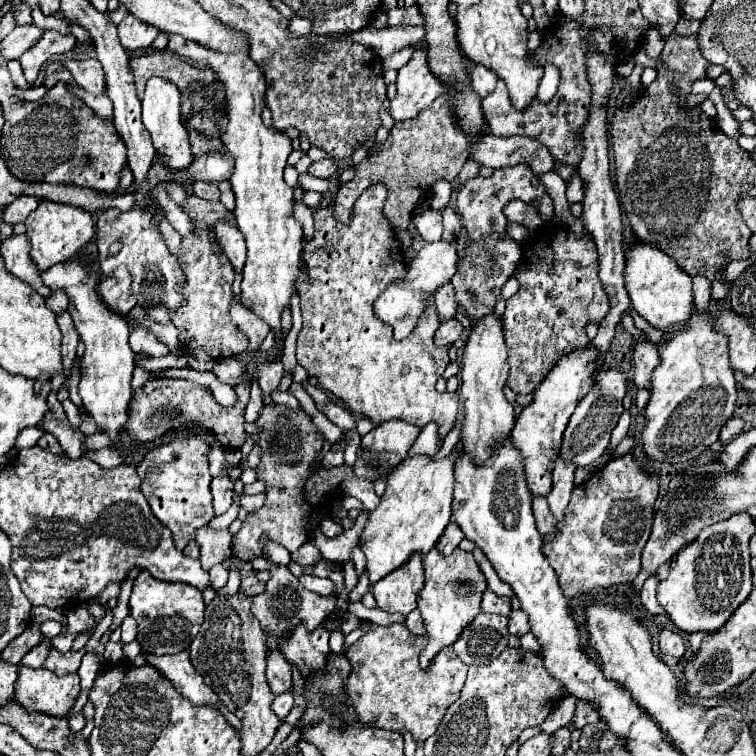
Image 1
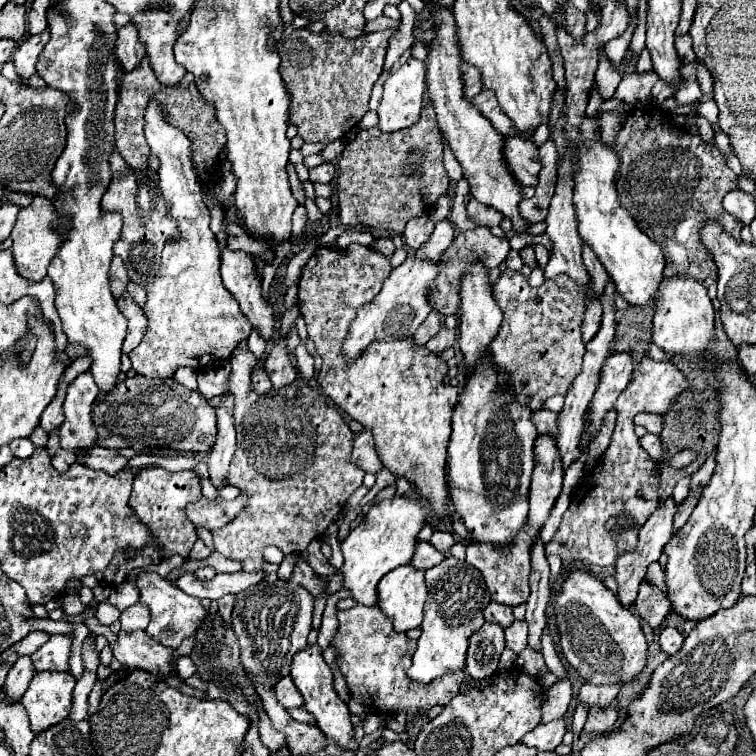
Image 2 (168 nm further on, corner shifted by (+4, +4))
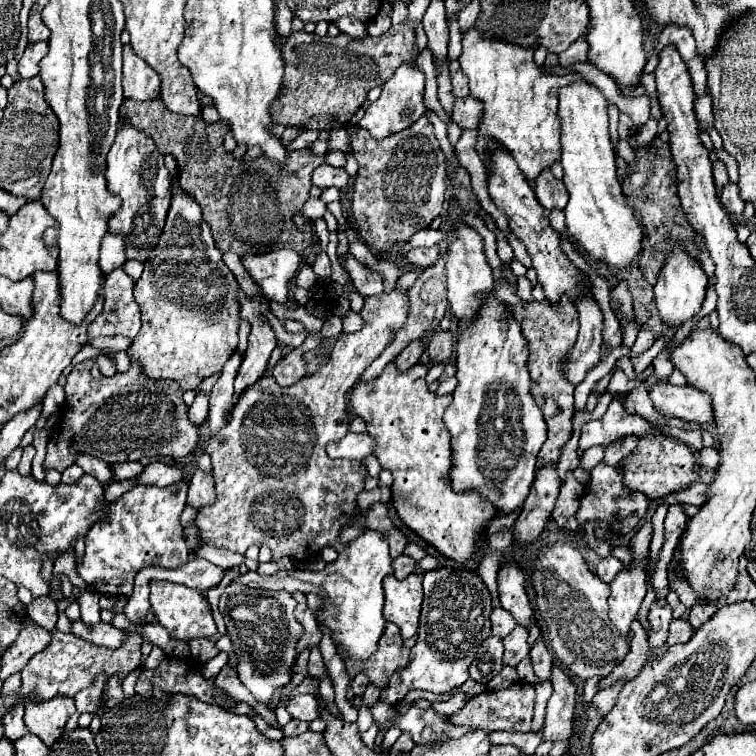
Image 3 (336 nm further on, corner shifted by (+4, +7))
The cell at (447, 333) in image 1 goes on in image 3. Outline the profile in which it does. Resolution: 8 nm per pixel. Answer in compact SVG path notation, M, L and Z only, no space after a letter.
M439 331L431 337L427 351L433 359L433 363L447 363L453 351L453 335L451 331Z

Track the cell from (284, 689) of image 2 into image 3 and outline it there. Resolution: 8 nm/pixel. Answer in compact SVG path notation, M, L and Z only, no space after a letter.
M293 695L287 701L287 711L291 717L309 723L317 717L317 699L313 695Z

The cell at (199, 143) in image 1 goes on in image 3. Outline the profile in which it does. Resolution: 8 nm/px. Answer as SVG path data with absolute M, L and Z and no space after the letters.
M161 97L147 101L125 99L121 105L121 119L139 133L147 133L155 141L159 153L171 153L177 159L181 185L197 197L203 217L211 225L217 247L223 253L233 251L237 255L245 255L279 247L301 253L313 241L309 231L311 221L305 225L305 231L297 231L291 217L301 211L303 203L309 199L311 173L323 163L323 155L311 157L309 149L301 149L289 151L287 165L283 167L265 161L265 157L257 157L253 163L245 165L233 159L231 153L225 153L223 137L227 133L227 125L223 121L205 123L201 115L187 117L173 113L165 107Z

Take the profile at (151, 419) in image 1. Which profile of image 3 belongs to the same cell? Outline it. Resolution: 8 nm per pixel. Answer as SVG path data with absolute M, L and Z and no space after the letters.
M87 359L73 367L67 375L65 395L67 405L59 429L51 435L47 445L45 469L53 467L63 471L75 461L73 451L69 449L71 433L75 435L75 447L101 457L105 463L117 461L139 461L141 457L187 457L197 449L199 429L189 421L189 407L181 399L181 389L169 385L167 381L153 381L143 375L135 375L135 365L127 373L117 373L113 377L93 379L91 377L93 359Z

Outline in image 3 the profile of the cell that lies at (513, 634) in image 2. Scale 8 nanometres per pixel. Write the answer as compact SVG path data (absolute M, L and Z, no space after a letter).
M517 625L517 627L503 639L503 645L505 645L503 663L505 663L505 665L515 667L521 659L525 659L525 657L529 655L529 643L527 643L527 637L529 637L529 633L525 631L525 627Z

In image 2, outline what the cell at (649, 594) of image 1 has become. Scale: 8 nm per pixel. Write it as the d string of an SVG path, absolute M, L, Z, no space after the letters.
M643 582L635 602L635 610L651 628L659 628L671 612L671 604L669 598L657 586Z

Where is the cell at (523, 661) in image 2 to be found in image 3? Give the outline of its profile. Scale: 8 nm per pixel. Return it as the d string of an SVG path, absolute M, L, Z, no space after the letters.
M525 657L517 667L517 673L519 673L519 679L525 681L525 683L537 683L537 675L533 673L533 667L531 667L531 659Z

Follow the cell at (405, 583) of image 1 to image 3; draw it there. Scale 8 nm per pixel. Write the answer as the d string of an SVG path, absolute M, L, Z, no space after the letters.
M413 573L401 581L393 575L387 575L383 587L385 587L385 607L383 607L385 619L401 629L403 639L413 637L417 633L419 611L423 601L421 573Z

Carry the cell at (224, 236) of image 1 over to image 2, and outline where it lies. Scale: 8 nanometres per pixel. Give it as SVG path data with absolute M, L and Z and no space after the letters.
M223 248L221 258L223 258L221 260L221 278L223 278L225 288L239 302L241 312L243 312L243 316L247 316L251 328L255 328L261 338L271 340L273 332L275 332L277 314L275 314L273 304L267 298L263 298L263 294L261 294L261 280L257 280L257 270L253 268L253 258L249 254L245 254L245 252L233 252L229 248Z

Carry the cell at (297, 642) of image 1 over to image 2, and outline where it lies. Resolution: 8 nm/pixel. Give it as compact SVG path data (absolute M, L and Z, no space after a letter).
M317 644L307 646L303 652L299 652L293 658L293 668L291 668L291 678L297 686L297 690L301 692L301 696L305 698L305 710L311 712L317 720L317 726L321 728L321 732L325 732L327 740L341 746L343 750L351 750L357 752L359 750L359 742L355 742L355 734L353 734L353 724L351 724L351 716L349 716L349 708L343 700L339 700L337 692L333 690L333 676L331 670L327 666L327 662L323 660L321 648Z

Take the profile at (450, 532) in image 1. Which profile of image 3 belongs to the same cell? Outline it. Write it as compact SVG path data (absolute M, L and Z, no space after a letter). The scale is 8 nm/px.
M401 555L401 557L397 557L395 559L395 565L393 565L393 575L397 577L397 579L405 579L407 575L411 575L411 573L415 573L415 569L417 569L417 561L415 559L411 559L409 555Z

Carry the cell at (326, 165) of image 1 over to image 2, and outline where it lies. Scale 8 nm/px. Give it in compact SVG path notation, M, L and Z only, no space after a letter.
M323 162L321 166L317 168L311 168L309 170L311 174L311 182L321 182L321 184L331 184L333 178L335 178L335 166L331 162Z

